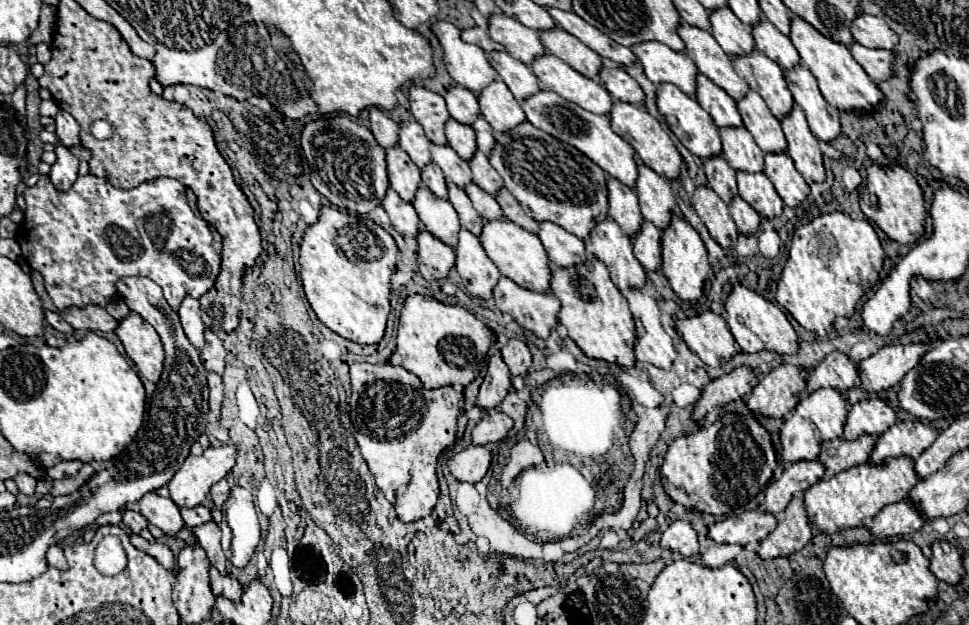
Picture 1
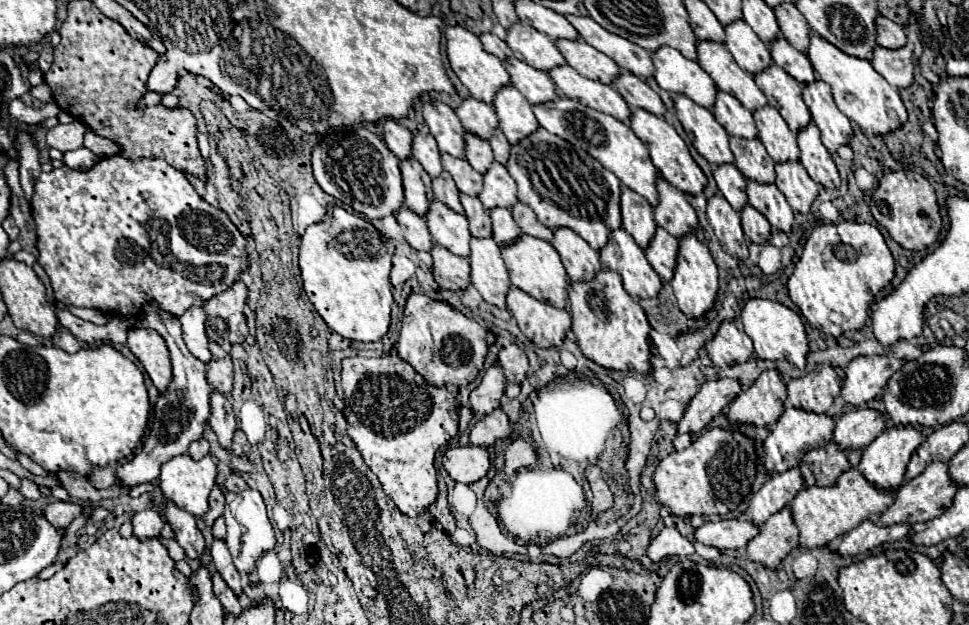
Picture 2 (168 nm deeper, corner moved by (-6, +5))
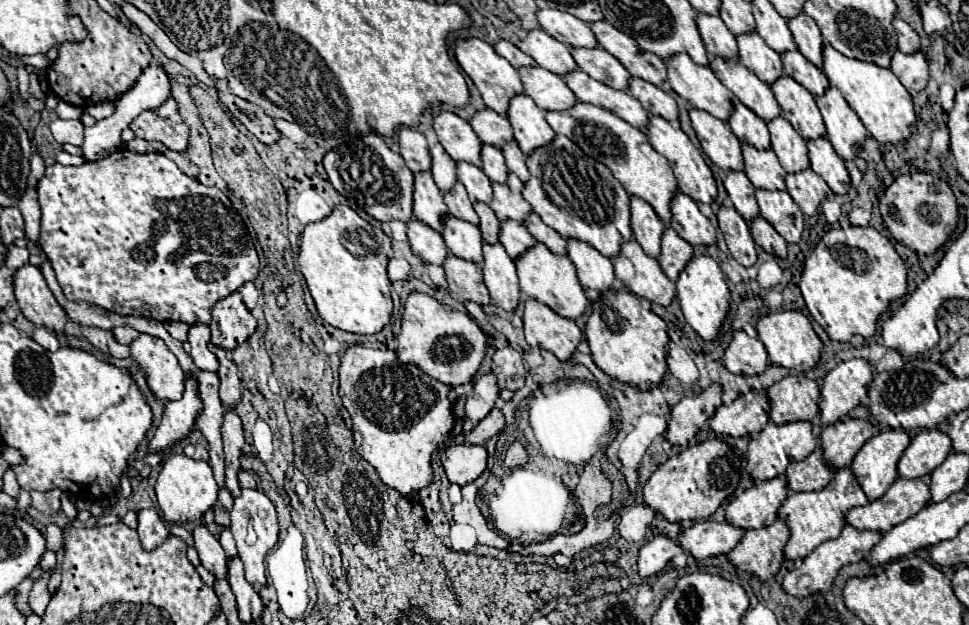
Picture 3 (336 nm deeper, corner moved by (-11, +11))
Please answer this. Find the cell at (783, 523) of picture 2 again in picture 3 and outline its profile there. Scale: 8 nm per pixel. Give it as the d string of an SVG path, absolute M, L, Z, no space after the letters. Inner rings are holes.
M776 519L770 527L744 531L738 545L726 555L728 561L760 581L772 579L782 561L784 561L784 545L790 537L790 531L782 519Z

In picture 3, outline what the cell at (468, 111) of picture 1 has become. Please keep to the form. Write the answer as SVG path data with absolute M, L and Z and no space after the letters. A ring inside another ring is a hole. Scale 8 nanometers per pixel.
M482 109L474 115L474 119L470 121L474 133L480 137L482 143L492 145L496 149L502 149L508 141L514 139L512 135L512 127L510 121L502 115L498 115L492 109Z

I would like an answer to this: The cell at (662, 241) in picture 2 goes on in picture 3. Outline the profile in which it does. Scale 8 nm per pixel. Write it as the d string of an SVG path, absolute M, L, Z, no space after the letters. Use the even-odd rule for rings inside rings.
M672 227L666 229L662 235L662 253L658 257L658 263L664 271L664 275L670 281L676 281L680 271L688 265L688 261L694 257L694 249L688 241L684 241Z

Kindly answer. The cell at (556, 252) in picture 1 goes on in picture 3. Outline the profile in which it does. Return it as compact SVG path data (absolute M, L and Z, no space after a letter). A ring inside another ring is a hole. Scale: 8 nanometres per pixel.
M568 239L568 257L576 267L584 289L594 289L598 293L612 289L614 269L608 257L600 255L594 247L578 239Z

